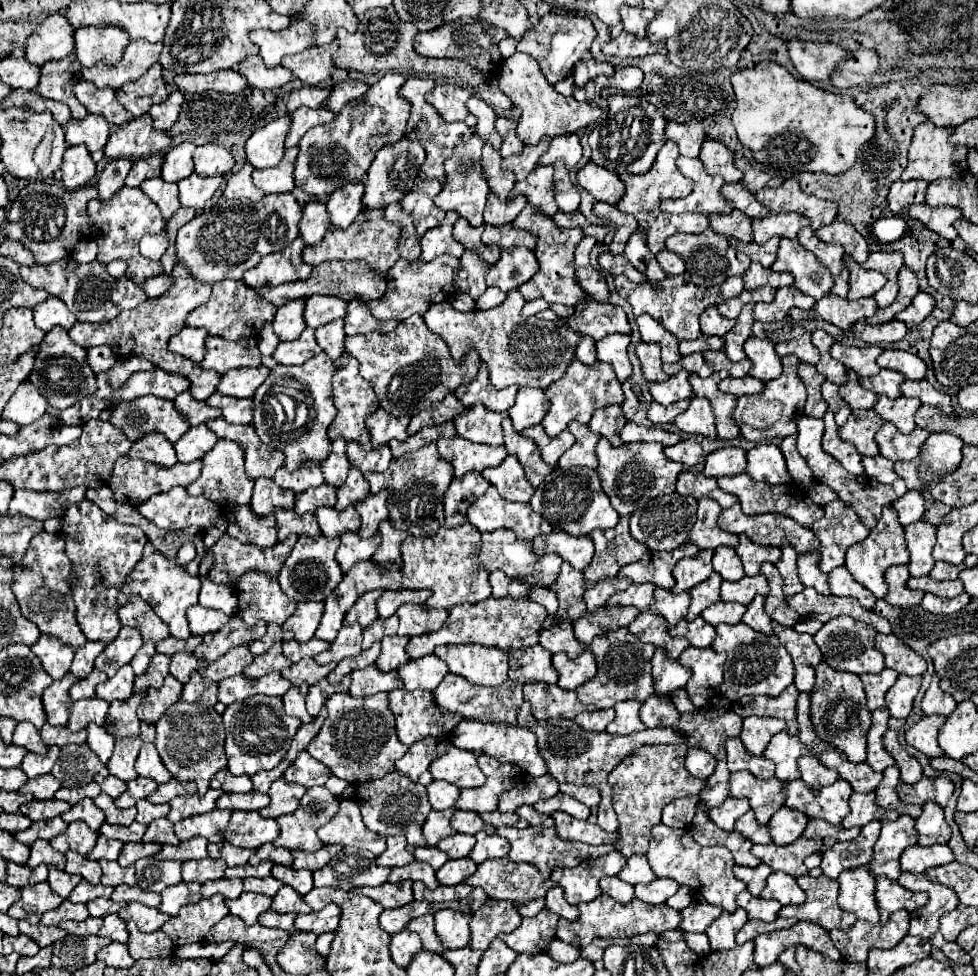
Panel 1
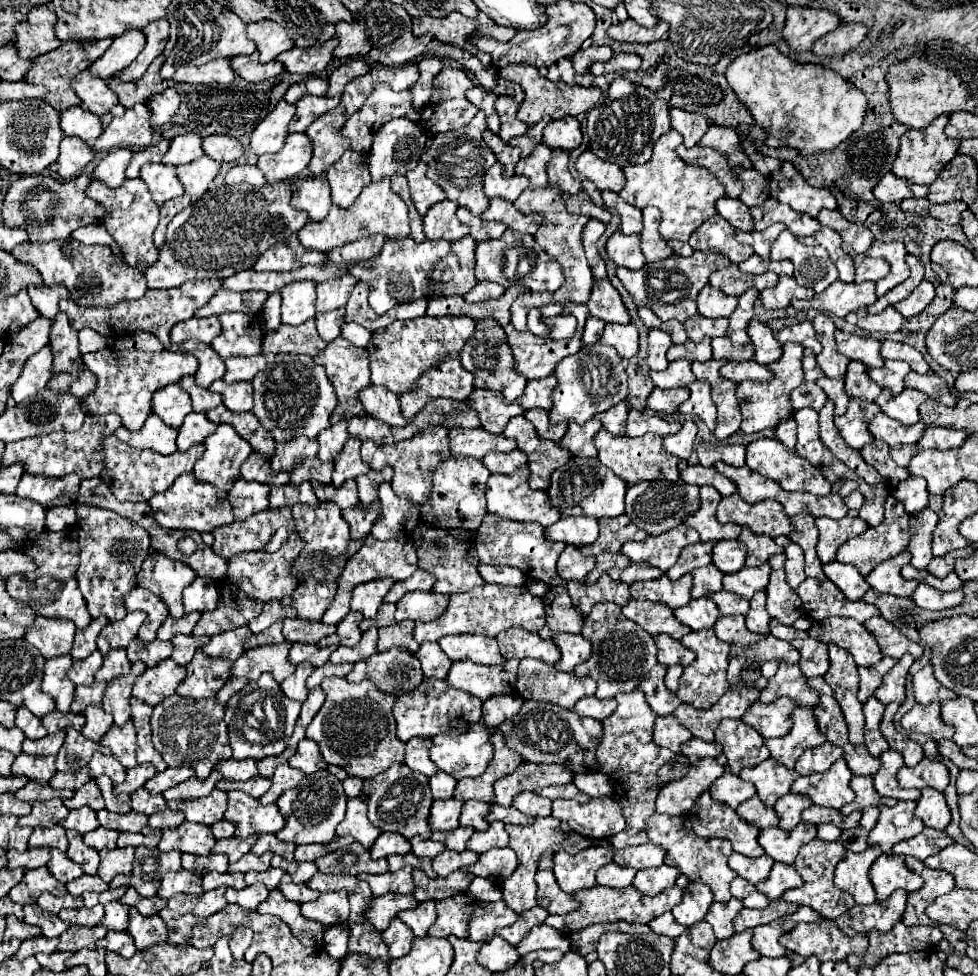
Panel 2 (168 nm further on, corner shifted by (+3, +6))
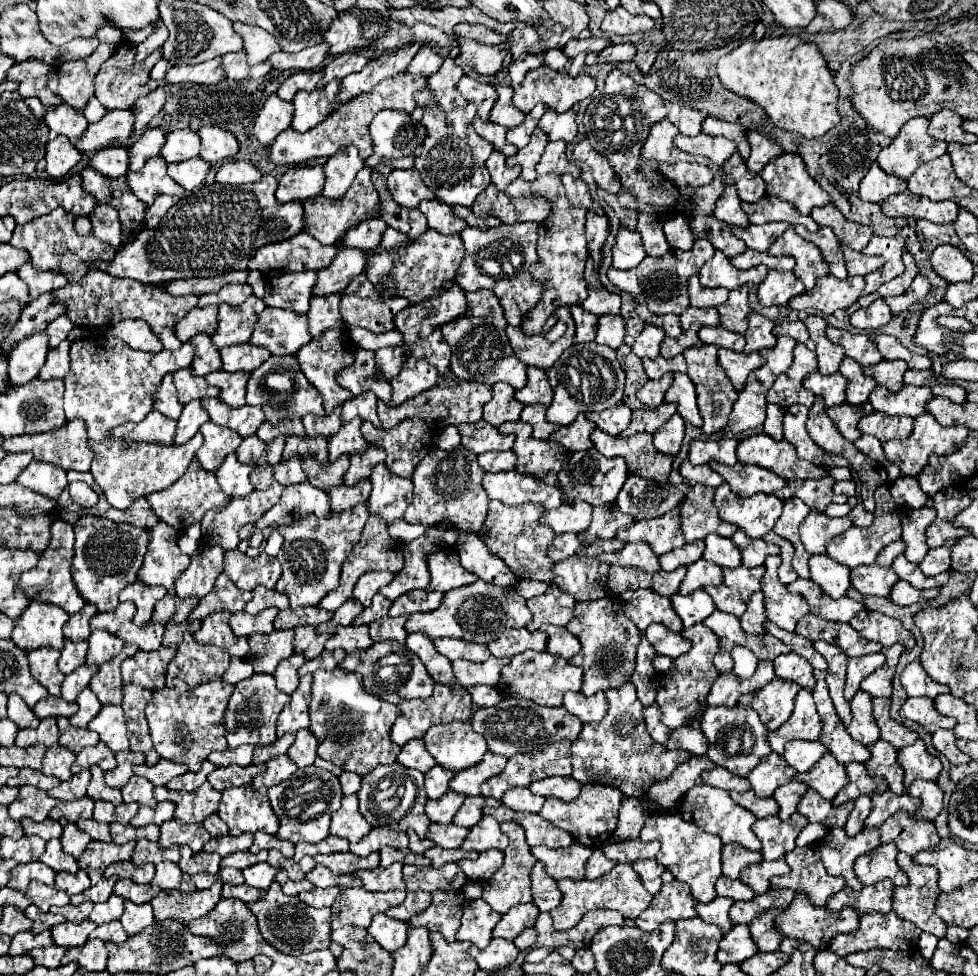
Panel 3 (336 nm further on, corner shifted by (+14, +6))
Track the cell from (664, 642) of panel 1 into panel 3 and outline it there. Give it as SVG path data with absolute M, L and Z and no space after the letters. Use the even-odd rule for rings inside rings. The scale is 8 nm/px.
M637 589L623 593L619 599L623 605L623 613L637 625L639 631L645 631L651 623L661 623L675 633L683 629L683 623L673 611L669 597L657 595L649 589Z

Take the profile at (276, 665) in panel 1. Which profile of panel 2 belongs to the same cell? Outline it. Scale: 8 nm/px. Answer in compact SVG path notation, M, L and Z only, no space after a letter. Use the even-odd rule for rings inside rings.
M276 621L272 627L268 627L264 633L258 633L258 635L252 635L248 637L248 641L244 645L248 645L248 649L256 647L256 645L264 645L264 643L280 643L284 641L282 637L282 621Z

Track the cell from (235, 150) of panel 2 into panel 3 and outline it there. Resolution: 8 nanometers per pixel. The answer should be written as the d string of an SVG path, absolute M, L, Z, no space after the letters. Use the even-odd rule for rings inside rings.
M201 127L199 137L201 137L201 159L209 163L217 163L221 159L235 157L239 151L237 139L225 129Z

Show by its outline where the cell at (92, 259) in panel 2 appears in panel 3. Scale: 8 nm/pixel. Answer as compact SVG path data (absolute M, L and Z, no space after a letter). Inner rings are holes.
M55 209L53 213L45 215L45 217L37 217L33 221L29 221L27 225L19 225L13 231L13 237L9 241L9 245L17 247L17 249L25 249L29 253L29 261L33 263L33 267L41 269L41 271L57 271L61 275L67 277L69 283L79 283L93 267L93 261L113 261L117 249L111 247L109 243L99 241L95 235L89 237L81 237L75 233L73 229L73 213L67 213L65 209Z

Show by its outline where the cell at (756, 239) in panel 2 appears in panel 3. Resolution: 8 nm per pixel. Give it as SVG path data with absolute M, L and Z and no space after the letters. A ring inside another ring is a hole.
M765 223L765 225L749 225L745 229L741 227L733 227L733 235L741 241L745 241L745 245L753 251L761 251L765 253L769 249L769 245L789 227L789 223Z

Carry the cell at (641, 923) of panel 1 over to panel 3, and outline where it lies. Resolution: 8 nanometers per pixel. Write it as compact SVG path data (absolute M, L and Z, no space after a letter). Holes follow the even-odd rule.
M619 863L613 871L609 871L605 877L601 877L597 881L561 879L561 881L557 881L557 887L563 893L563 899L561 899L559 907L555 907L551 911L551 917L553 917L553 927L561 929L561 931L575 927L585 913L597 911L597 909L615 909L627 919L637 919L653 901L653 895L645 891L645 887L641 885L637 873L631 869L629 863Z

